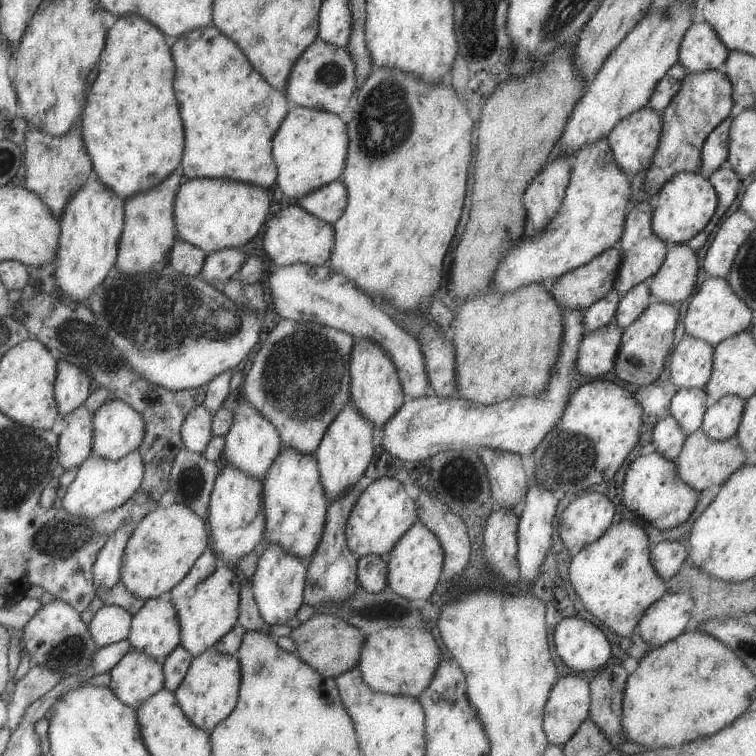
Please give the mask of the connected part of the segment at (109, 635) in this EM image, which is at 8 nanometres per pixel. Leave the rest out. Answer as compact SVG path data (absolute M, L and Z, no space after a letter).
M119 606L99 608L88 625L93 642L103 647L127 639L131 618L129 612Z

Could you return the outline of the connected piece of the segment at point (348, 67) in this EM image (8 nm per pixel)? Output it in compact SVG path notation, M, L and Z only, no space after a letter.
M317 38L303 50L303 54L291 68L284 95L290 104L338 115L345 107L352 105L353 90L355 90L355 64L347 50Z

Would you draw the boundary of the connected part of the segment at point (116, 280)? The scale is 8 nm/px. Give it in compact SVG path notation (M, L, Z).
M239 247L209 253L200 272L207 284L197 280L197 276L185 276L175 272L169 264L165 264L159 272L151 271L132 277L119 274L119 270L113 267L107 278L103 278L103 282L93 288L85 306L95 316L95 326L103 328L111 344L117 346L123 362L127 362L127 366L131 366L137 376L145 378L149 384L163 386L171 392L195 389L211 382L217 374L225 370L233 372L233 368L259 340L264 318L259 320L255 316L255 310L249 306L235 304L218 289L225 280L236 275L247 257L248 254Z

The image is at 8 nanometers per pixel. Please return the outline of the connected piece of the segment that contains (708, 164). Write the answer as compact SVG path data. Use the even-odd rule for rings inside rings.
M722 69L705 72L687 73L681 82L679 91L660 115L662 126L657 151L651 160L651 166L643 178L643 191L649 196L655 195L663 184L681 172L699 173L708 178L717 194L717 209L703 230L695 234L686 245L697 252L705 244L709 234L723 218L723 214L737 198L740 181L732 170L720 170L727 159L729 138L727 132L731 126L731 116L744 110L731 100L732 88Z

